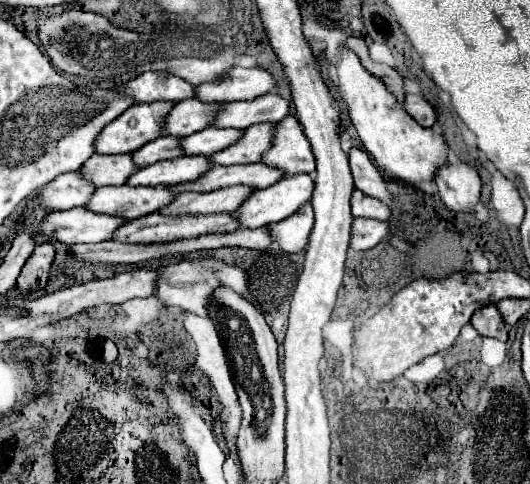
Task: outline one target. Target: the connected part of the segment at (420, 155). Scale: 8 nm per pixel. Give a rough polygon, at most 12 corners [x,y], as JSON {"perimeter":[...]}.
{"perimeter":[[345,47],[339,87],[365,151],[409,185],[447,163],[443,135],[403,111]]}

